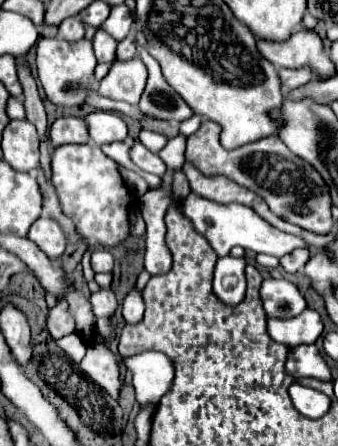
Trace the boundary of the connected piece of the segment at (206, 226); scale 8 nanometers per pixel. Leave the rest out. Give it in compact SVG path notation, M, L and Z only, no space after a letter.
M189 194L181 204L179 204L179 210L183 212L183 216L187 216L193 224L193 228L205 236L211 244L211 248L217 252L217 256L227 256L229 250L233 246L241 246L245 250L253 250L253 252L261 252L261 254L271 254L271 256L285 256L289 252L293 252L295 248L303 248L307 246L313 252L313 248L309 244L305 244L299 236L293 236L293 234L285 234L277 228L273 228L271 224L267 224L265 220L259 218L259 214L249 208L249 206L243 206L243 204L219 204L219 202L213 202L213 200L207 200L207 198L201 198L197 194Z

